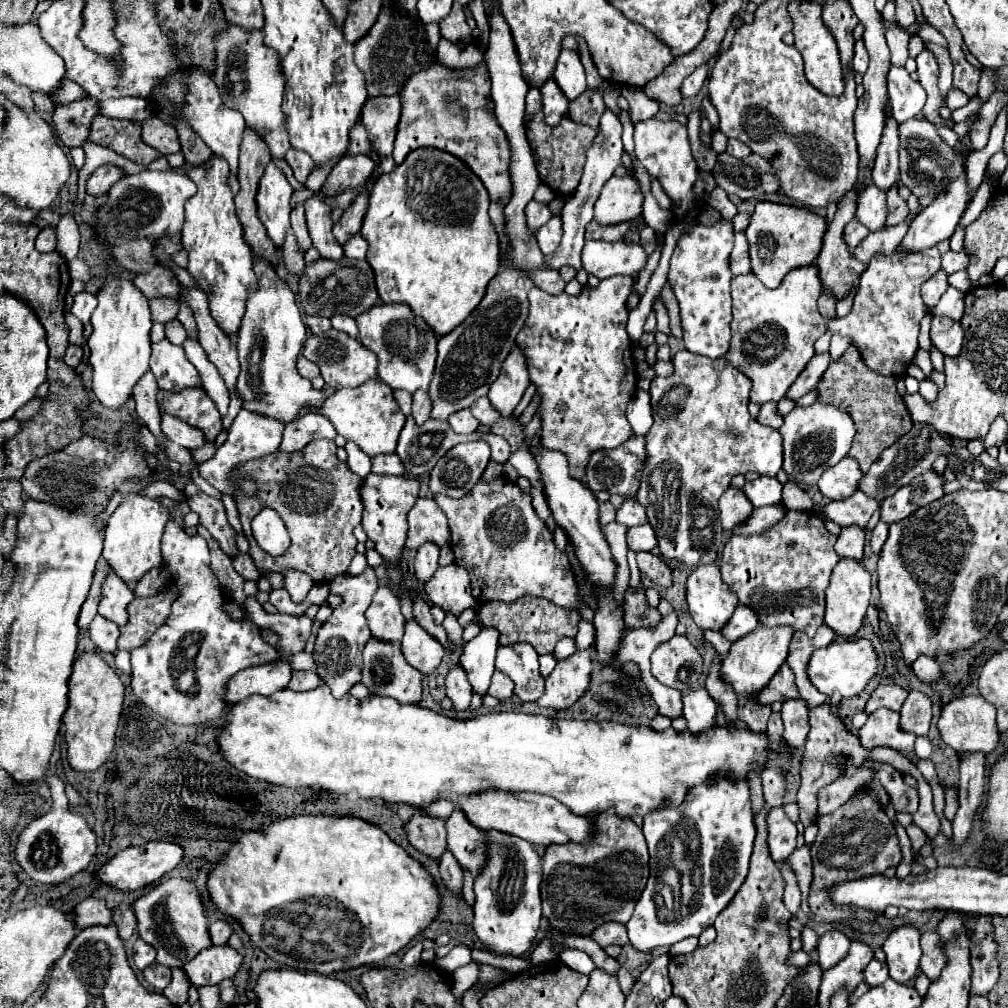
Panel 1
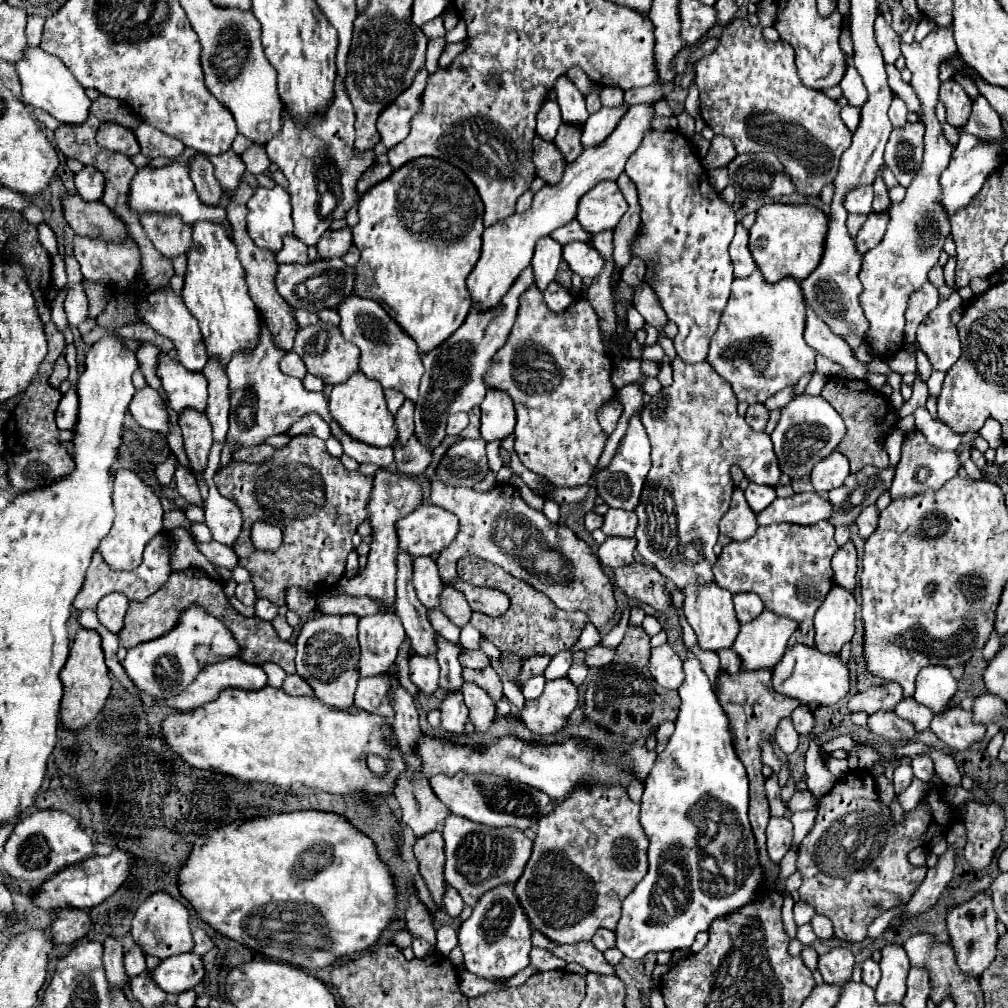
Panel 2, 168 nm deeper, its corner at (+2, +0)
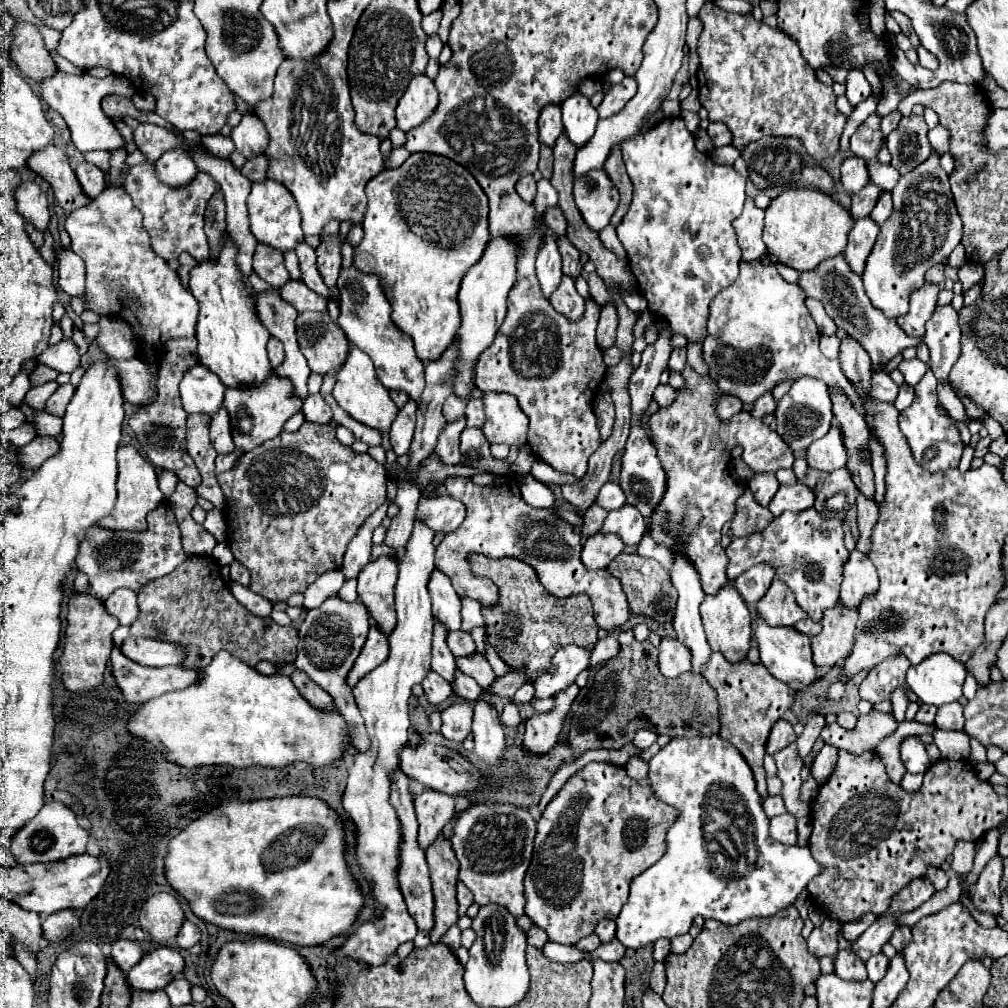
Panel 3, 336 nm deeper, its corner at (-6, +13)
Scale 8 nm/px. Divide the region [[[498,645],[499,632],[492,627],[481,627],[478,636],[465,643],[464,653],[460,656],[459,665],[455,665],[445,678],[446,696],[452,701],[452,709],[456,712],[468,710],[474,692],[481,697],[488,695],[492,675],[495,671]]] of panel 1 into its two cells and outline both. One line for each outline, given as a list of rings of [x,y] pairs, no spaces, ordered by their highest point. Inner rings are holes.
[[[481,627],[478,636],[465,643],[464,653],[460,656],[459,665],[470,682],[471,691],[481,697],[488,695],[498,645],[498,630]]]
[[[455,665],[445,679],[445,692],[452,701],[452,709],[456,712],[468,710],[473,692],[462,666]]]

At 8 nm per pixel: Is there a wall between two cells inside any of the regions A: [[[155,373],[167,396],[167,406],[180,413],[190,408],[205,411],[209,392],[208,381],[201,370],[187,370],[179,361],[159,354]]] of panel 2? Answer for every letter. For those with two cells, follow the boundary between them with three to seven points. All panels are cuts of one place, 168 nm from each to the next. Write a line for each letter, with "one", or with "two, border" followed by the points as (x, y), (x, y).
A: one

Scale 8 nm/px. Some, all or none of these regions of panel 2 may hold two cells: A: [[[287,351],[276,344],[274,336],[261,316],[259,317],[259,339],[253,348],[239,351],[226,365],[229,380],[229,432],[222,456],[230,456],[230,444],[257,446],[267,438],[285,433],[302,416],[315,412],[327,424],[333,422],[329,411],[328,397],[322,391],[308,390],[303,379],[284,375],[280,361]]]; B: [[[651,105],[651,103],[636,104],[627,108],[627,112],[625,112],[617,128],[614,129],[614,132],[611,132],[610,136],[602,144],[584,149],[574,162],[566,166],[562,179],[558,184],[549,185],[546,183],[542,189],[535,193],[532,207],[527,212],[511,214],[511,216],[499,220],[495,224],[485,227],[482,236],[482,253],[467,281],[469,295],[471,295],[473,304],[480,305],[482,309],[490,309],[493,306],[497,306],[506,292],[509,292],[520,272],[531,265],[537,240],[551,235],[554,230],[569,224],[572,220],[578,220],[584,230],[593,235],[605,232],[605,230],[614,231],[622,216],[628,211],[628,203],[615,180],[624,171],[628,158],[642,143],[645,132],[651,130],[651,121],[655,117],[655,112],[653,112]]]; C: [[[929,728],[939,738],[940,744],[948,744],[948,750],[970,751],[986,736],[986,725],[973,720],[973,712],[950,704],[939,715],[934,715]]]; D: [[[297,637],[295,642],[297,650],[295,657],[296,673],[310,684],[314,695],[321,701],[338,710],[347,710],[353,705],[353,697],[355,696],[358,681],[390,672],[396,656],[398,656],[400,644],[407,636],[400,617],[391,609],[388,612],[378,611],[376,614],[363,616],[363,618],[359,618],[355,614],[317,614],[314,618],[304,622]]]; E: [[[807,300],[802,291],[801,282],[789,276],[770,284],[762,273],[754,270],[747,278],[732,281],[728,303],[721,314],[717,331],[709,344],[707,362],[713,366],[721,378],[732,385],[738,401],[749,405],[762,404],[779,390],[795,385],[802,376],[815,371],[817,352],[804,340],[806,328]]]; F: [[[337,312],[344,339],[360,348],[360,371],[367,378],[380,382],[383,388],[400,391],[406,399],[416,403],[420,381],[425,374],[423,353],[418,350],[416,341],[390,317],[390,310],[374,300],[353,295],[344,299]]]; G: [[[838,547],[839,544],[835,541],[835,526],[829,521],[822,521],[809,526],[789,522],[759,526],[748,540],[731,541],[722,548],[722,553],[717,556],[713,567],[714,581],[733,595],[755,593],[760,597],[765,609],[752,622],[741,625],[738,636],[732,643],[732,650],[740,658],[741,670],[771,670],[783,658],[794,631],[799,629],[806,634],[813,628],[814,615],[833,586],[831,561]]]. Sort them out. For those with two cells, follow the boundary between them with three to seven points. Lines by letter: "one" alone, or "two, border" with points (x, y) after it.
A: one
B: two, border (614, 180), (603, 179), (596, 183), (579, 200), (575, 219)
C: one
D: two, border (359, 618), (356, 628), (360, 650), (359, 675), (361, 678)
E: one
F: one
G: two, border (765, 610), (770, 609), (779, 615), (789, 617), (799, 628)

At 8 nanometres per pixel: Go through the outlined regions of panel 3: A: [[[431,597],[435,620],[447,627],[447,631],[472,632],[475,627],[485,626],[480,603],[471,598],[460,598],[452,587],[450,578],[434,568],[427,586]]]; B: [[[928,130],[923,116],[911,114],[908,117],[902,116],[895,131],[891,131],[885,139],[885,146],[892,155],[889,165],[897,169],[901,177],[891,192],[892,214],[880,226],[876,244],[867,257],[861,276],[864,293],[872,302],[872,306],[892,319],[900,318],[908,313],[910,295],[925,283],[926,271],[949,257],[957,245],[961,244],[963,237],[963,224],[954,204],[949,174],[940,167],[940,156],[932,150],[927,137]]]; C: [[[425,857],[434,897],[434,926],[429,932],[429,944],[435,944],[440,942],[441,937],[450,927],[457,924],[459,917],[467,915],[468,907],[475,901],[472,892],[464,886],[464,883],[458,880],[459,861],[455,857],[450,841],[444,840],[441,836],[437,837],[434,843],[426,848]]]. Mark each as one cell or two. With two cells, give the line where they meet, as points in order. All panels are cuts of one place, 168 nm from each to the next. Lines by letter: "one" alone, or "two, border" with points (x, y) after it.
A: two, border (461, 598), (460, 614), (460, 629)
B: two, border (932, 151), (927, 158), (901, 176)
C: two, border (459, 882), (456, 885), (457, 914), (459, 916)

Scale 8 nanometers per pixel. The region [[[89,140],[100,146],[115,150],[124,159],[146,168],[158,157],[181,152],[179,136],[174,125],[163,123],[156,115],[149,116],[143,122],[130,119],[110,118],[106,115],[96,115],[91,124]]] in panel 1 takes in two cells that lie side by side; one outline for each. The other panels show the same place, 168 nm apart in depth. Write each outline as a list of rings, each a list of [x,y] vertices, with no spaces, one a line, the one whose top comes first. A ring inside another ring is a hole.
[[[96,115],[91,124],[89,140],[115,150],[117,154],[124,156],[124,159],[146,168],[160,155],[154,148],[144,143],[142,133],[141,123],[135,120]]]
[[[156,115],[145,118],[141,125],[144,143],[154,148],[159,155],[165,157],[181,152],[179,136],[174,125],[163,123]]]

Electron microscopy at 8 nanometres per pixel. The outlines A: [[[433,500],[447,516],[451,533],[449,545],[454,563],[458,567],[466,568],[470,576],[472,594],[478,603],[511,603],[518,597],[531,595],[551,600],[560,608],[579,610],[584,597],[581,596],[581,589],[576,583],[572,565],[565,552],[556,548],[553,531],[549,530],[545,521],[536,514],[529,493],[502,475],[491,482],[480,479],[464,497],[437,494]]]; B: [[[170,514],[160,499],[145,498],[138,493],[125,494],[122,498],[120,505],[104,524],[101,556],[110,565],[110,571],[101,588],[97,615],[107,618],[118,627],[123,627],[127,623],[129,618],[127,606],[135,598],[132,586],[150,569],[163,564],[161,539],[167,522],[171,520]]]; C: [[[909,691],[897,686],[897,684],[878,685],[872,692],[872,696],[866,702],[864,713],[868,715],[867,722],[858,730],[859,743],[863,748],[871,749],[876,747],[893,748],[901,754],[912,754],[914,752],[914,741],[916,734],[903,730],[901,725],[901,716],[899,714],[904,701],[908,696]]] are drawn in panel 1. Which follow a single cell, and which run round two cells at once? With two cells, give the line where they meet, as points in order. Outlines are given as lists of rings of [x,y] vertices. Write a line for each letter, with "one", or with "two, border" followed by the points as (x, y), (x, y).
A: one
B: two, border (110, 570), (121, 578), (131, 586)
C: two, border (898, 712), (894, 709), (881, 707), (868, 715)

